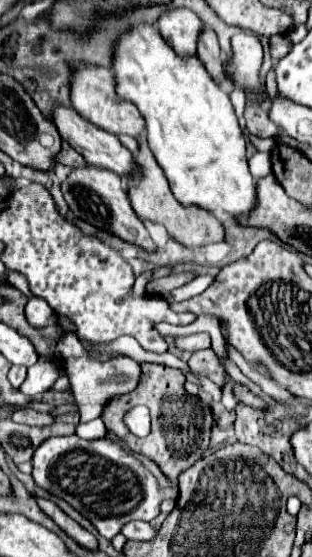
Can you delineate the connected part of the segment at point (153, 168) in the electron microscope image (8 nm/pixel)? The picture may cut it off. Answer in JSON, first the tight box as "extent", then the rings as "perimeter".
{"extent":[128,139,224,247],"perimeter":[[[144,139],[140,141],[138,159],[140,159],[140,167],[144,167],[144,183],[140,183],[140,187],[128,187],[130,203],[138,217],[164,225],[168,235],[184,247],[206,247],[206,245],[224,241],[224,227],[214,215],[208,215],[208,211],[192,211],[192,207],[180,207],[180,203],[176,203],[176,199],[168,187],[168,181],[164,179],[164,173],[158,167],[158,163]]]}

